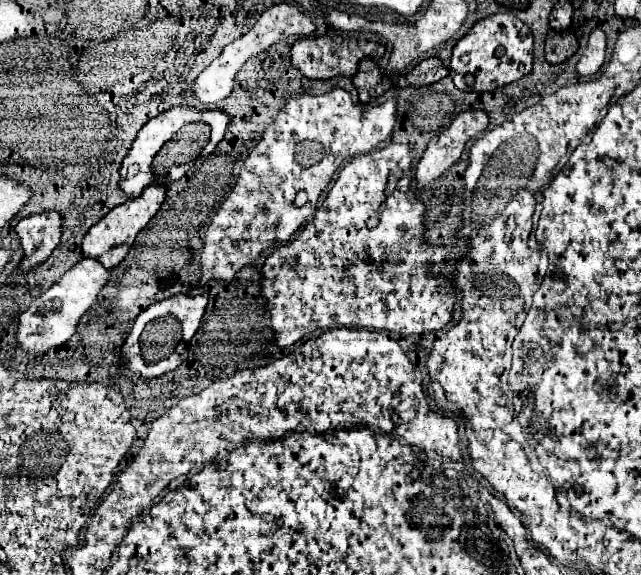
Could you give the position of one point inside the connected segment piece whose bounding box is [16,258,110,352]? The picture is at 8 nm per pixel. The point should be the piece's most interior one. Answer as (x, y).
(52, 318)

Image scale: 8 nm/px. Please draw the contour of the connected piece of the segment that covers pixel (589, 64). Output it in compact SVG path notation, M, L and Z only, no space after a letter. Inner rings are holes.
M594 28L576 70L580 76L592 76L602 68L604 60L606 60L606 34L600 28Z

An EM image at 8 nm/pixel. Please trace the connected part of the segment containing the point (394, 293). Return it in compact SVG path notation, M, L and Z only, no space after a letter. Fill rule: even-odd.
M390 144L386 148L356 156L342 168L324 204L316 210L312 222L298 232L298 238L278 246L274 254L268 256L262 268L264 276L260 294L266 298L266 306L272 316L274 342L280 350L302 340L306 334L326 328L376 328L410 336L436 332L452 320L456 298L452 300L450 296L448 300L448 284L444 284L446 278L434 278L432 270L436 264L448 260L454 246L430 246L426 242L424 204L420 204L418 194L412 190L412 162L414 154L406 144Z

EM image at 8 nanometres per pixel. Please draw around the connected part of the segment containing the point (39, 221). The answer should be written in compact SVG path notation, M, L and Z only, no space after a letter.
M56 210L32 214L16 224L16 234L20 236L22 248L26 252L20 266L20 272L26 274L38 264L42 264L60 244L62 216Z

